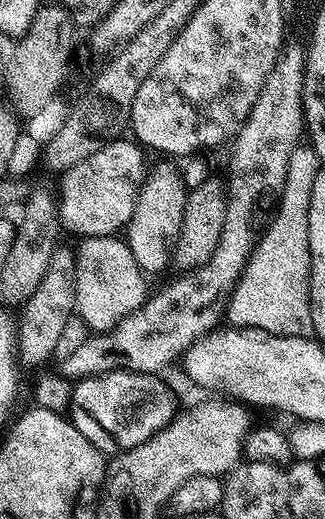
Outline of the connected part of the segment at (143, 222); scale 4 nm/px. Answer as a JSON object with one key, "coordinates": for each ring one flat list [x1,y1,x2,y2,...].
{"coordinates":[[163,162,167,164,150,165,149,171,143,177,143,184,139,188,139,197,135,203,135,209,131,220,125,229,125,239,129,250,133,250,133,258,137,258,137,266,145,274,161,272,172,263,172,249,178,238,182,226,182,215,185,214,186,198,189,184,183,181,183,172,178,168,178,163]]}

